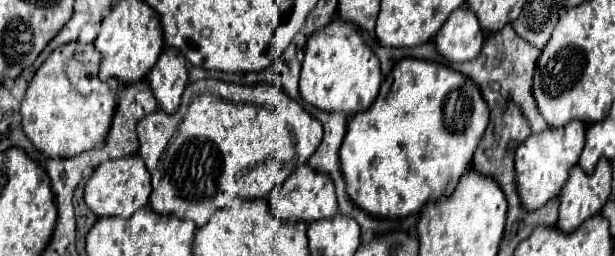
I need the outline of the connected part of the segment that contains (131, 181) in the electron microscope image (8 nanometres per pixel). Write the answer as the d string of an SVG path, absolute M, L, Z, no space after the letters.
M138 154L134 156L126 156L122 160L108 160L102 162L94 174L90 176L90 180L86 182L86 192L84 192L84 202L86 206L96 214L96 216L118 216L122 220L130 218L138 208L148 204L152 186L150 186L150 174L142 162L142 158L138 158Z

